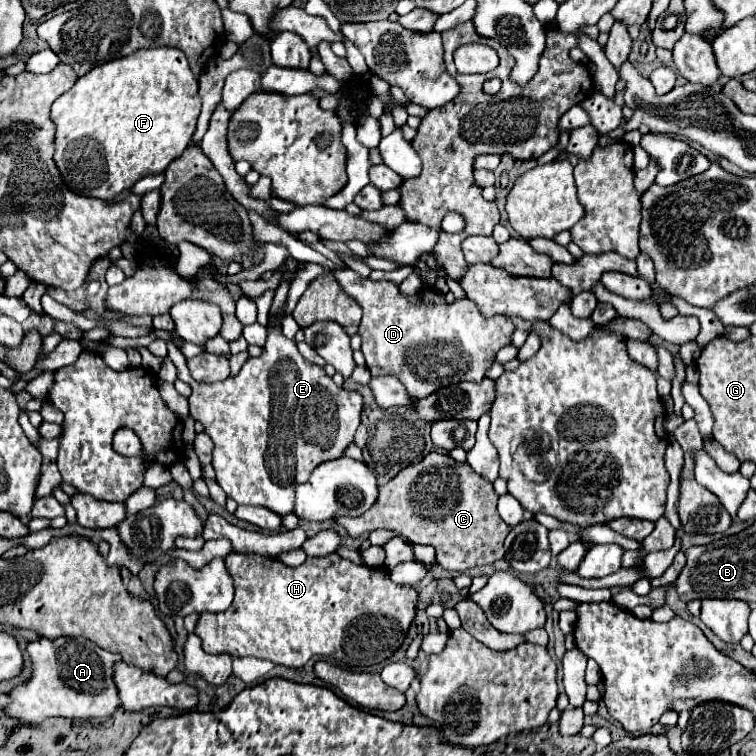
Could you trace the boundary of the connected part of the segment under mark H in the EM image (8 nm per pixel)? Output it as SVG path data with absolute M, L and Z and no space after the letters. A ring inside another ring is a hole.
M231 553L229 557L225 557L225 563L229 567L229 573L233 575L235 581L235 599L231 603L231 607L223 613L203 613L195 633L201 637L203 641L203 651L209 655L221 655L227 653L231 657L257 657L257 659L267 659L275 665L285 665L285 667L303 667L313 655L321 655L321 657L333 657L341 663L347 663L349 667L369 667L375 663L381 663L385 659L389 659L403 643L403 631L407 637L407 631L411 627L411 623L415 621L417 615L417 603L419 603L419 593L417 589L409 587L409 585L397 585L391 581L389 577L389 569L385 565L369 569L369 567L361 567L355 565L349 559L341 559L337 553L331 555L323 555L323 557L307 557L303 565L299 567L289 567L285 563L281 563L279 559L273 557L263 557L259 553Z

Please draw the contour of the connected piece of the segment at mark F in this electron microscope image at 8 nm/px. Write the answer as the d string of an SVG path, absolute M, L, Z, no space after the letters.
M155 47L155 49L141 49L129 57L121 57L117 61L109 61L103 63L95 69L91 69L87 75L83 75L81 79L77 79L77 83L73 85L73 89L69 89L69 93L63 93L55 103L53 103L53 123L57 125L57 133L55 133L55 163L65 179L65 183L69 185L69 189L73 193L81 193L87 197L117 197L123 191L131 189L133 183L137 183L141 177L145 175L159 175L167 169L167 165L171 161L175 161L191 143L191 137L195 133L195 123L197 117L201 113L201 97L197 95L197 79L189 69L189 63L183 55L183 51L175 49L175 47Z

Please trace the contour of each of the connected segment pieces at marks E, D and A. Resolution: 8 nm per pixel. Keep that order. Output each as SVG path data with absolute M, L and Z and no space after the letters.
M289 257L285 261L287 271L283 275L281 285L275 291L273 303L269 317L273 317L269 331L267 331L267 343L263 347L263 355L259 357L249 357L237 377L227 377L225 381L219 383L197 383L189 377L189 369L185 363L183 353L167 341L169 349L169 359L175 363L179 371L179 379L187 381L193 389L189 397L189 407L191 415L203 423L205 433L213 439L215 449L213 449L213 467L217 473L217 483L225 491L227 497L235 499L239 505L261 505L271 509L277 515L287 515L293 513L295 507L295 485L305 483L313 469L329 459L339 459L343 451L353 443L353 435L359 427L361 421L361 409L363 409L363 399L357 391L337 387L331 377L327 377L325 369L319 365L313 365L305 361L297 349L297 343L287 339L281 333L281 319L277 319L277 313L281 311L285 303L285 295L289 289L287 277L295 267L295 259Z
M351 269L333 271L339 285L345 289L347 295L351 295L361 307L363 307L363 323L359 325L359 335L363 337L363 355L367 361L367 367L373 377L379 375L395 375L401 379L401 383L407 387L407 391L413 397L429 397L435 391L461 383L461 381L481 381L491 367L497 351L511 343L511 335L515 331L515 325L509 321L507 315L495 315L493 319L487 319L481 315L477 305L469 299L455 299L453 303L445 301L445 295L439 293L435 287L421 289L419 293L407 297L401 295L399 287L391 281L371 281L363 279Z
M41 637L29 643L27 651L33 661L33 677L9 693L13 703L5 709L7 715L25 723L43 723L49 717L87 721L111 717L119 709L121 699L113 681L113 665L121 661L119 653L105 651L81 637Z

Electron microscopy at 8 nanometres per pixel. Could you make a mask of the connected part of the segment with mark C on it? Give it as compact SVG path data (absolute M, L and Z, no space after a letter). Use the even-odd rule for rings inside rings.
M429 453L423 461L405 467L381 487L377 503L361 517L337 517L351 537L363 531L399 531L419 545L431 545L443 569L465 571L477 565L491 565L503 559L503 541L509 525L497 513L497 493L493 483L481 479L467 463L457 463L445 453Z

